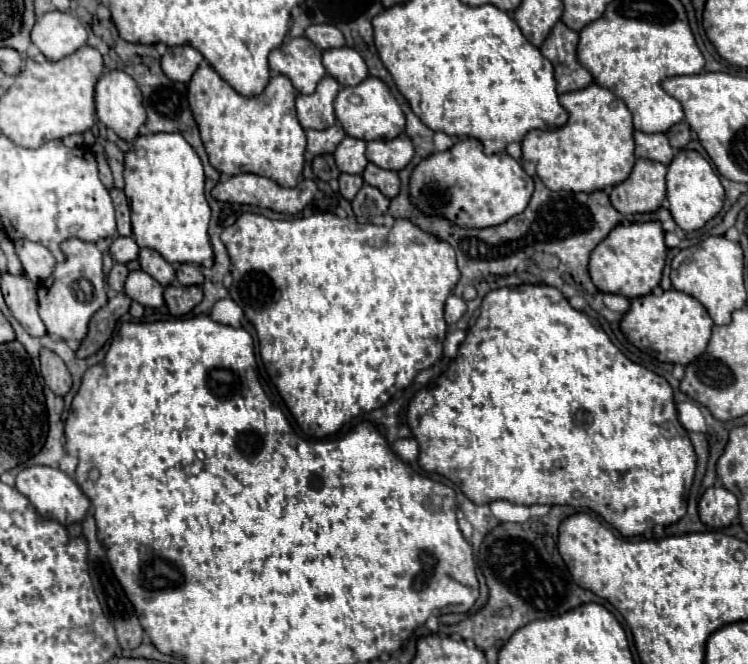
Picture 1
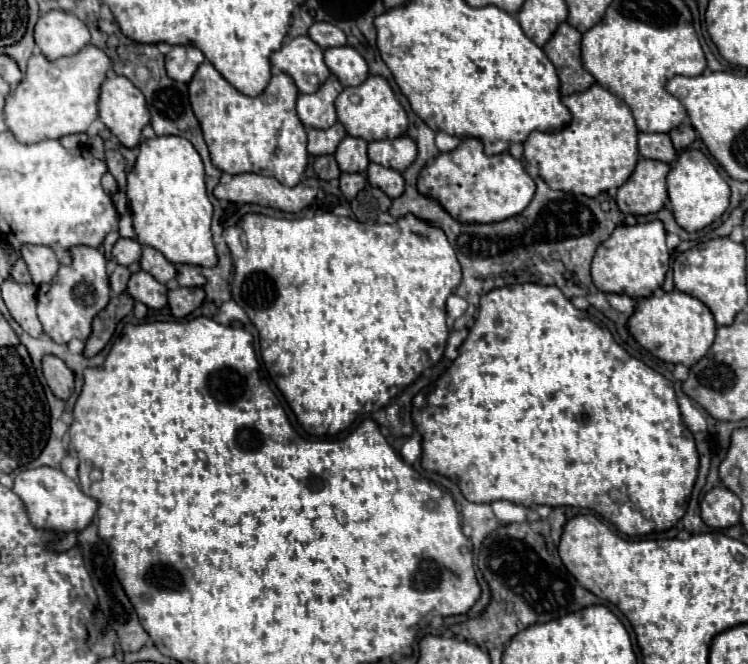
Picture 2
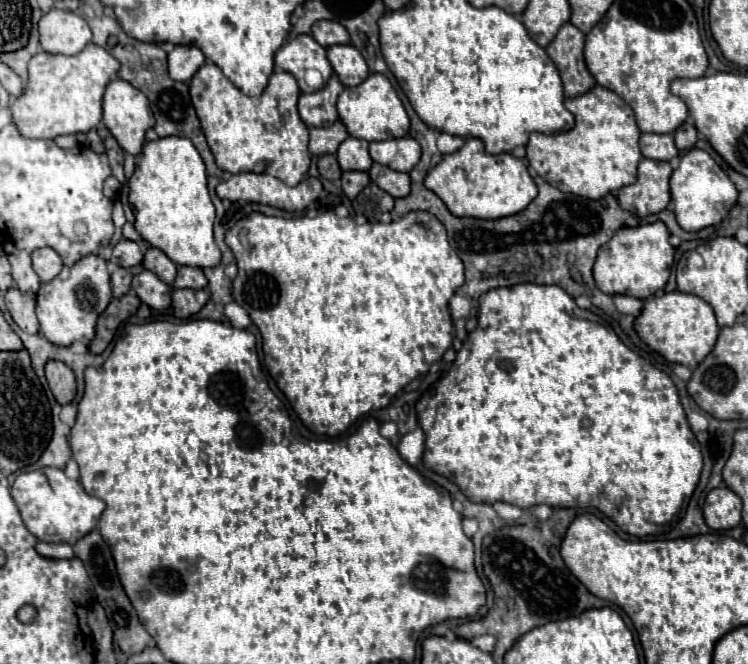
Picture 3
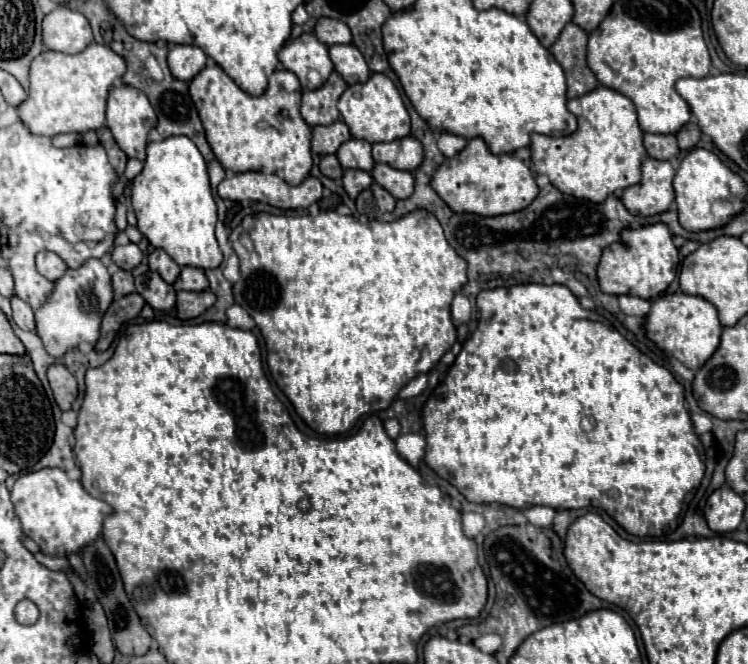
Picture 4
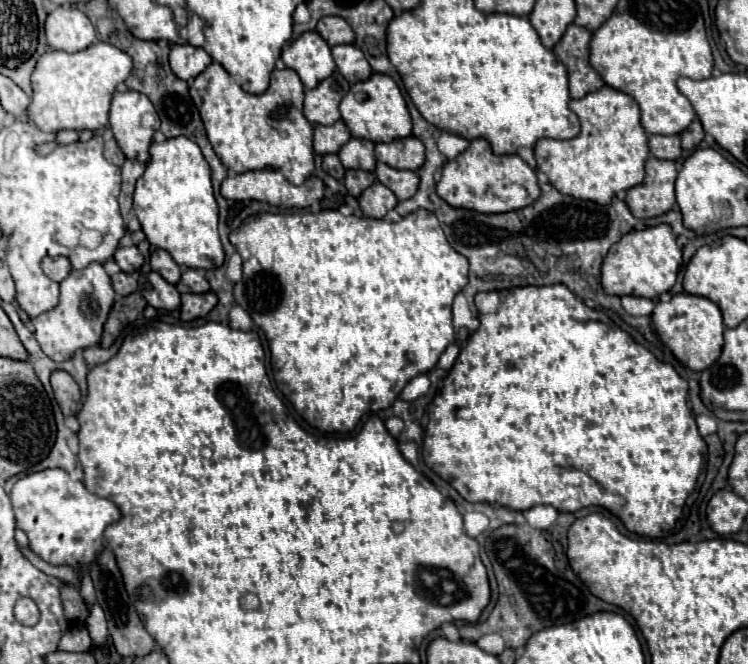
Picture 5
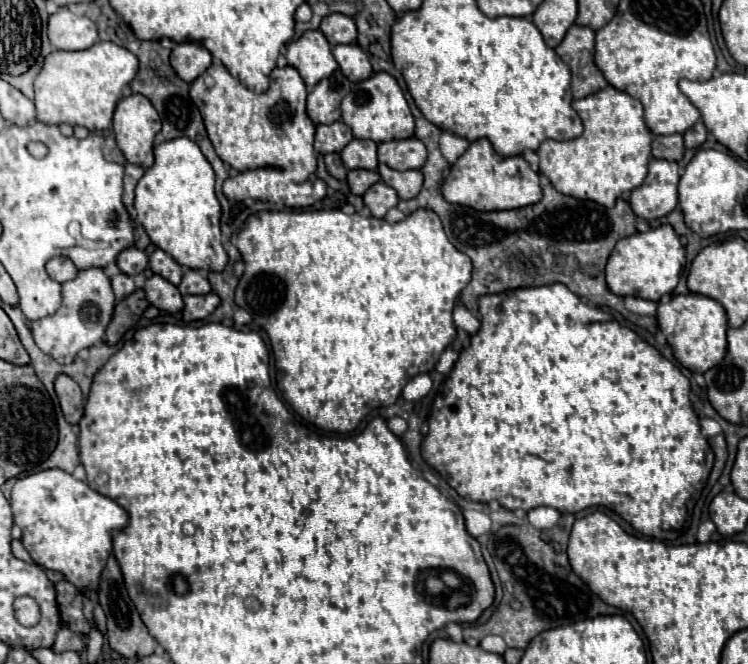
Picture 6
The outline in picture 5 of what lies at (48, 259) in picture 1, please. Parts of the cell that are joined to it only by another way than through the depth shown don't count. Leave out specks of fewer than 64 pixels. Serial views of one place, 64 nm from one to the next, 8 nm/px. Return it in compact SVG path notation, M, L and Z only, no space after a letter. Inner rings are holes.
M58 256L58 258L44 258L42 260L42 270L44 274L54 280L54 282L62 282L70 272L72 272L72 264L68 258L64 256Z

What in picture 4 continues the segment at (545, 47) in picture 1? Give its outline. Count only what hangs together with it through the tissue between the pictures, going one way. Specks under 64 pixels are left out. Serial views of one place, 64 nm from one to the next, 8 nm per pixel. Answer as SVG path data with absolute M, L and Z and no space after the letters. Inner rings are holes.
M568 24L550 48L558 64L566 70L568 98L584 96L598 86L594 72L586 64L586 44L588 32L576 24Z

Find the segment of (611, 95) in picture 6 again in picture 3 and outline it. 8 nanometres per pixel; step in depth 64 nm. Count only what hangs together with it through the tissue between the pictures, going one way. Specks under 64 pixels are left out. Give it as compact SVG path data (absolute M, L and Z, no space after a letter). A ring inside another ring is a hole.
M594 86L594 90L588 90L578 98L568 98L566 108L576 118L576 124L570 132L550 134L550 136L530 134L530 142L526 144L526 158L530 166L538 172L538 176L546 178L552 186L556 186L562 192L570 192L574 196L582 196L590 200L600 200L612 190L620 190L628 184L634 184L638 178L638 162L642 160L642 152L638 146L640 130L636 126L632 106L626 100L622 100L616 92L604 86Z

